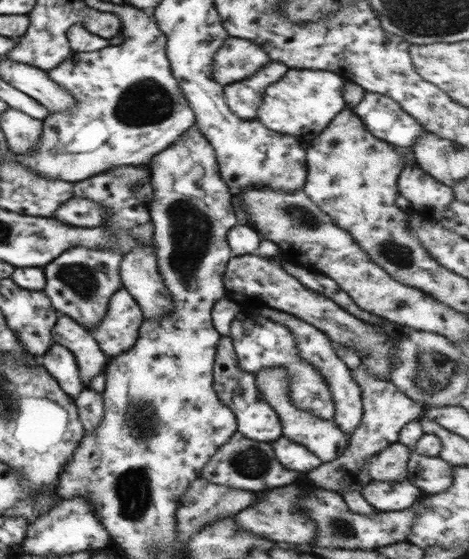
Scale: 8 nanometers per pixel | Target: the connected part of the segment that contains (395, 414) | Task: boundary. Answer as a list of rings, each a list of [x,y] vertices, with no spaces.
[[[363,364],[349,370],[349,372],[351,372],[355,382],[359,383],[362,390],[363,416],[360,425],[350,436],[349,446],[346,447],[341,456],[332,461],[322,462],[321,466],[315,468],[313,472],[305,474],[305,476],[309,476],[308,479],[311,480],[315,487],[336,492],[340,489],[349,490],[358,495],[364,485],[372,481],[367,472],[363,470],[366,460],[383,449],[387,449],[391,444],[397,443],[400,430],[407,423],[423,416],[425,405],[411,400],[390,380],[381,380],[373,377],[369,373],[369,369],[363,367]]]

